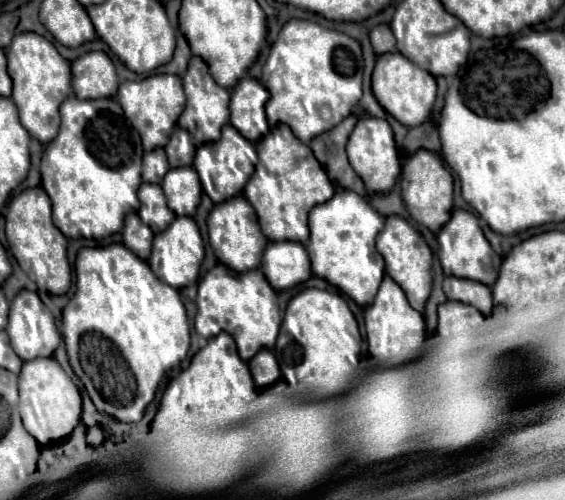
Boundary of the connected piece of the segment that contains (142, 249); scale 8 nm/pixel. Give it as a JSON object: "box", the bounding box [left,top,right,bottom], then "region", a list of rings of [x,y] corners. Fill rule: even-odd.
{"box":[122,213,154,259],"region":[[[128,213],[126,215],[126,225],[122,231],[122,241],[124,245],[134,251],[140,259],[148,259],[150,257],[150,245],[152,245],[154,233],[148,225],[142,225],[140,217],[136,213]]]}

